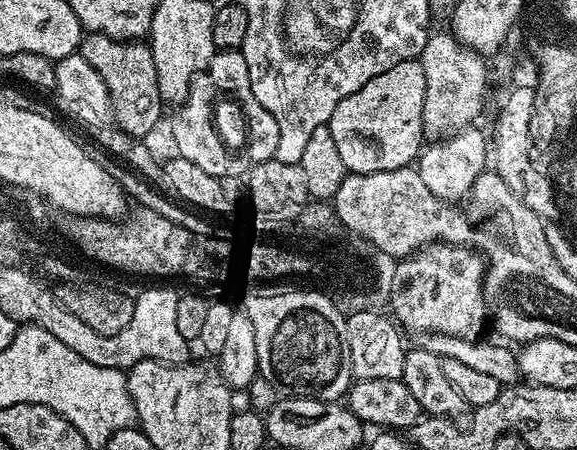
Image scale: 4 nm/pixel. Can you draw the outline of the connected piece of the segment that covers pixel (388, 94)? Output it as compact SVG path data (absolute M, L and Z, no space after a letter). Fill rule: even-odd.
M419 59L390 66L390 70L370 78L362 90L354 90L350 98L342 98L334 106L334 114L326 126L334 134L338 154L342 154L349 173L374 174L409 167L419 157L426 140L422 126L424 102L426 74L422 74Z

